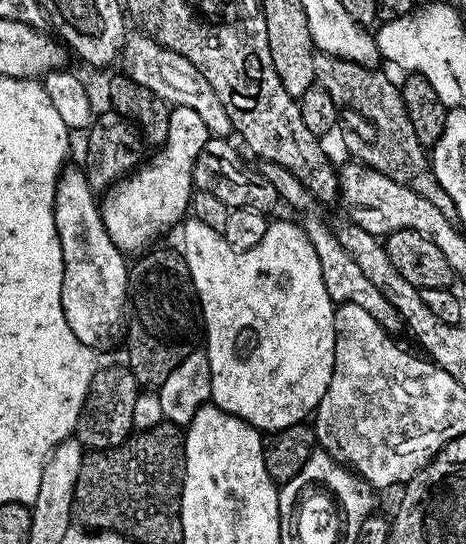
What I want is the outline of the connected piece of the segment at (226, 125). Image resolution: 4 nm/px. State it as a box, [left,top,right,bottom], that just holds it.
[119,31,233,138]

